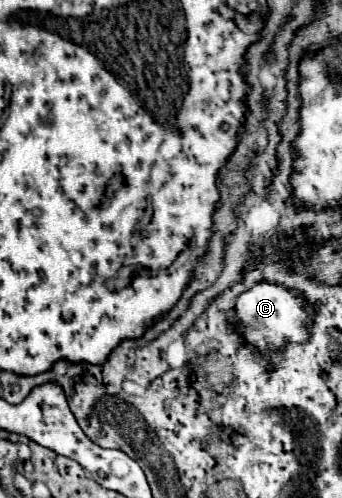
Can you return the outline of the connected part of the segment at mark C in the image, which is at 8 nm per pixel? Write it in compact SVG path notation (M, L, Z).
M257 284L249 292L237 298L237 316L241 320L241 332L247 336L249 342L259 346L261 350L269 352L283 342L303 342L307 340L305 322L309 320L309 312L305 310L305 300L297 292L289 292L281 286L273 284Z

